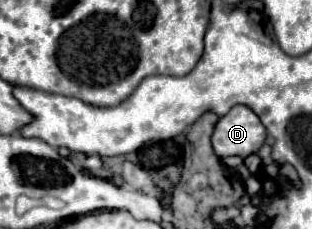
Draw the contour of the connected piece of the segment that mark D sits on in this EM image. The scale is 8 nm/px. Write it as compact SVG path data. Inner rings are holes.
M235 105L215 125L211 137L213 151L221 159L231 155L247 157L259 151L265 141L265 135L267 133L261 119L247 105Z

